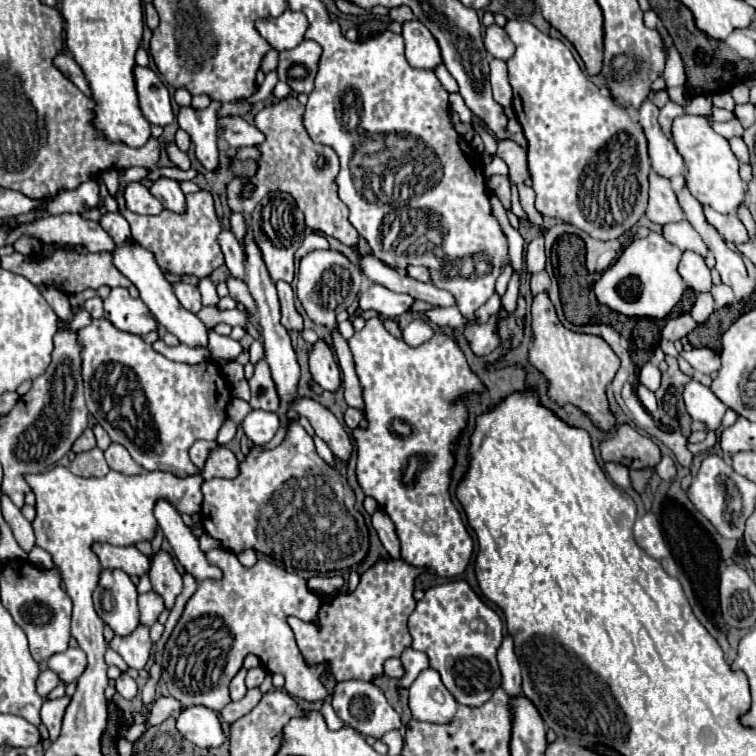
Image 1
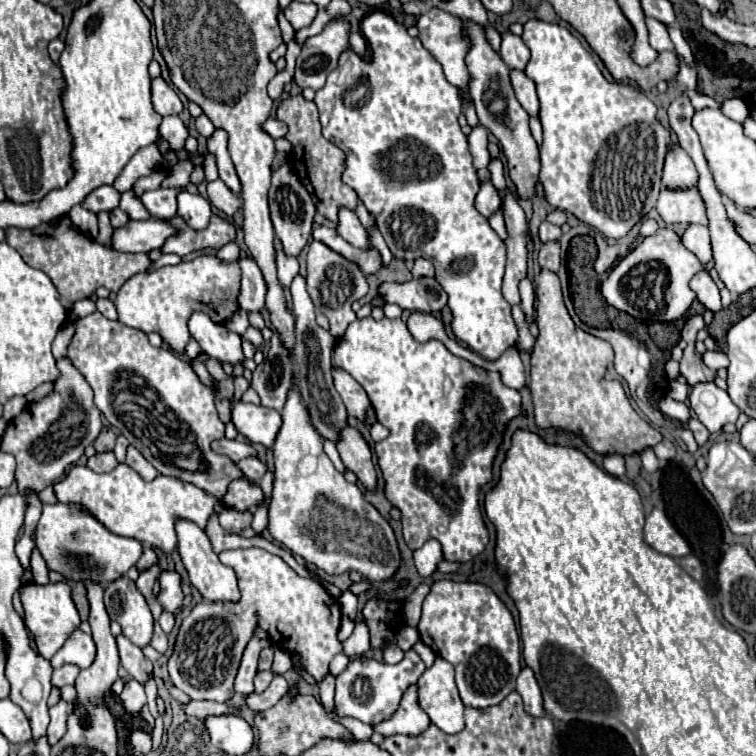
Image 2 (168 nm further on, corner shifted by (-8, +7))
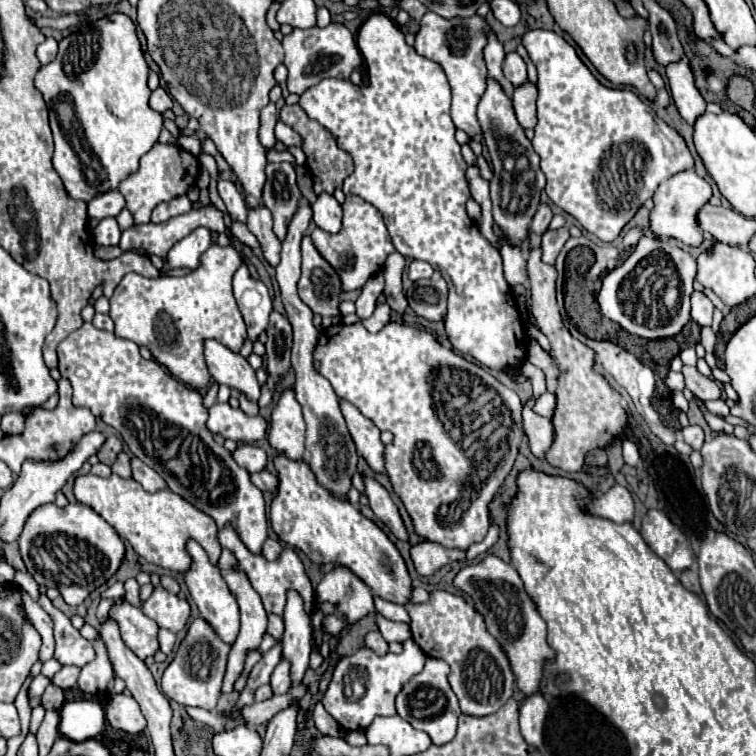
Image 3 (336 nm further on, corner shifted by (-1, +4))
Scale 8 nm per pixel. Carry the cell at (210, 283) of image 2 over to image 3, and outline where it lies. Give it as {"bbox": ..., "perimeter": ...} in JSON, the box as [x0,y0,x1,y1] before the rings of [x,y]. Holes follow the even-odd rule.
{"bbox":[109,245,247,389],"perimeter":[[[211,245],[201,255],[199,267],[183,277],[163,275],[163,277],[155,277],[155,279],[145,279],[137,273],[127,273],[121,279],[121,283],[117,285],[113,297],[109,299],[109,303],[111,303],[109,315],[115,321],[115,335],[121,339],[135,341],[137,345],[149,347],[149,351],[153,353],[157,363],[167,367],[175,379],[179,379],[185,385],[191,385],[195,389],[205,389],[209,385],[211,377],[209,377],[209,371],[205,365],[205,357],[203,357],[203,339],[217,339],[219,343],[227,345],[229,349],[239,351],[239,347],[247,335],[243,317],[239,313],[239,307],[237,307],[233,291],[231,291],[233,273],[239,269],[241,263],[243,261],[233,247]]]}

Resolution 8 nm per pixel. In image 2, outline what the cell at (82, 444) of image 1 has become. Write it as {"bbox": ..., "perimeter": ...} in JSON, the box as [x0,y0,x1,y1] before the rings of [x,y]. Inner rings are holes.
{"bbox":[94,428,116,452],"perimeter":[[[104,428],[100,432],[100,436],[96,438],[94,446],[98,452],[108,452],[108,450],[114,450],[114,444],[116,444],[116,434],[110,430],[110,428]]]}

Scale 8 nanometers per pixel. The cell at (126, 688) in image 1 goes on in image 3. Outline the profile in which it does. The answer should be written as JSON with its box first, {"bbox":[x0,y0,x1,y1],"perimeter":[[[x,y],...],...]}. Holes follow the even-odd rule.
{"bbox":[105,693,145,733],"perimeter":[[[129,693],[113,695],[105,715],[113,729],[121,729],[127,733],[141,733],[145,729],[145,717],[137,701]]]}

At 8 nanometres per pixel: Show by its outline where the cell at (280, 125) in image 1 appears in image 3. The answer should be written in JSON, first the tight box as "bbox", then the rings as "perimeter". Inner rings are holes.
{"bbox":[279,105,353,195],"perimeter":[[[285,105],[281,111],[279,111],[279,117],[285,125],[289,125],[293,131],[297,131],[301,135],[301,149],[303,153],[307,155],[307,171],[311,173],[313,177],[313,189],[315,189],[315,195],[321,195],[321,193],[329,193],[333,195],[333,191],[337,187],[343,185],[343,179],[353,171],[353,161],[349,159],[349,155],[345,155],[345,151],[341,151],[335,143],[335,139],[329,135],[329,131],[325,131],[325,127],[321,127],[317,121],[309,119],[305,115],[305,111],[299,107],[299,105]]]}

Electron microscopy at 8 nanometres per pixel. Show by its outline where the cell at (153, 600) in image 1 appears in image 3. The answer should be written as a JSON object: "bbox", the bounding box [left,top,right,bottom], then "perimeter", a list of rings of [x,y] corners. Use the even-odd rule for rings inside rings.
{"bbox":[159,629,175,655],"perimeter":[[[159,629],[159,645],[161,645],[161,651],[163,651],[165,655],[171,653],[173,643],[175,643],[175,633],[169,631],[169,629]]]}

